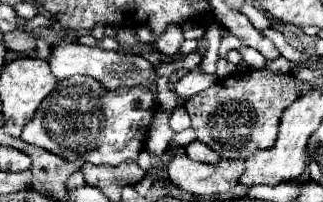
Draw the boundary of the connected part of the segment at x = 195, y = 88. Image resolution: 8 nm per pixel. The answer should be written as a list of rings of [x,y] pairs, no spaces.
[[[194,67],[188,75],[184,75],[184,87],[178,83],[176,85],[176,93],[180,97],[180,105],[184,105],[184,101],[204,89],[208,89],[212,83],[216,81],[214,75],[208,75],[200,70],[200,67]]]

